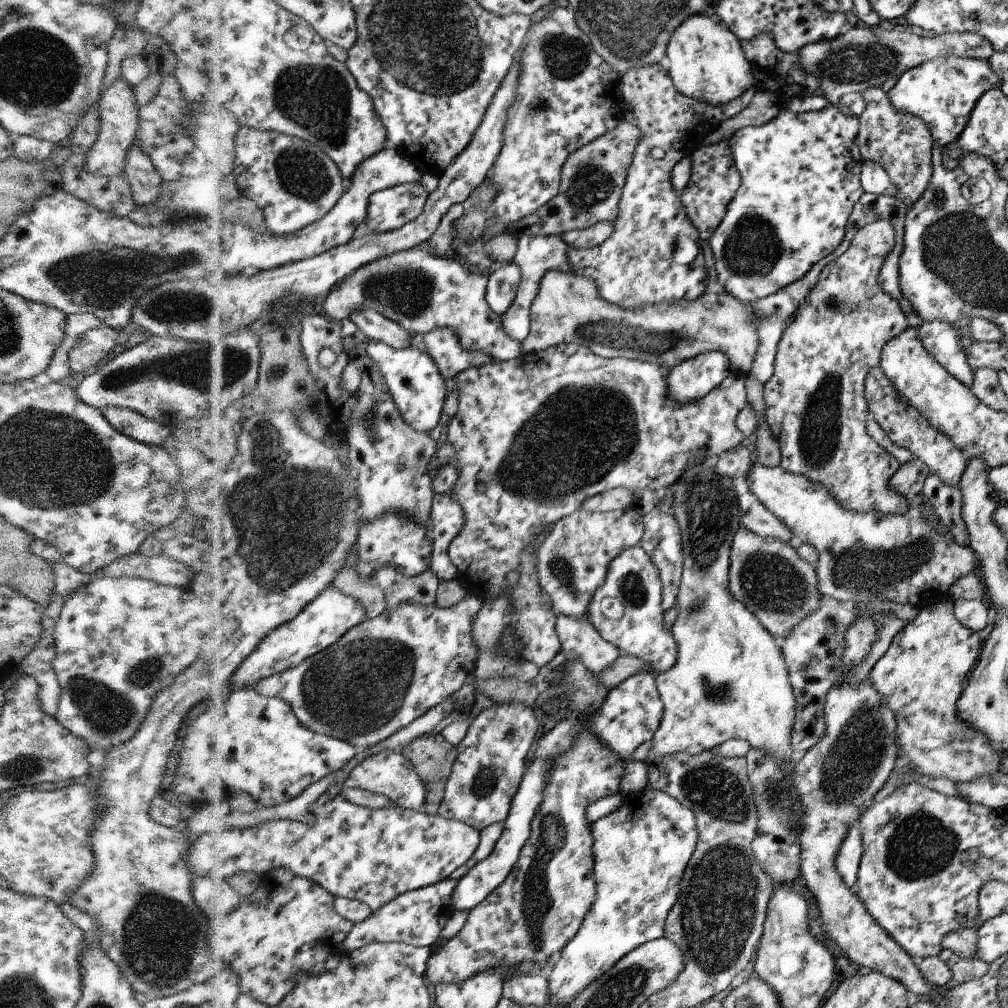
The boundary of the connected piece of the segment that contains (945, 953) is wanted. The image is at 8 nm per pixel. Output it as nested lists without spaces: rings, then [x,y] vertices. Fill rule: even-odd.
[[[943,949],[939,957],[952,970],[952,978],[949,983],[952,987],[972,979],[982,978],[989,969],[989,964],[981,959],[966,960],[966,958],[952,952],[950,949]]]

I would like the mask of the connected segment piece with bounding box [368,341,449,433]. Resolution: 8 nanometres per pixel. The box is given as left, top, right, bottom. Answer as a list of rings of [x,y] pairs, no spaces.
[[[373,341],[368,346],[368,354],[378,362],[396,399],[396,404],[408,424],[420,432],[433,433],[444,420],[449,391],[447,379],[429,351],[424,348],[423,344],[396,350],[386,342]]]

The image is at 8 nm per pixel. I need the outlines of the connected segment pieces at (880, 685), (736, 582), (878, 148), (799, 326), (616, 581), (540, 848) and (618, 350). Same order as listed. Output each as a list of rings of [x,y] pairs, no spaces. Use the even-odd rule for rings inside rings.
[[[940,603],[932,608],[921,608],[919,615],[916,616],[912,622],[906,624],[906,626],[896,634],[895,638],[892,639],[887,652],[882,658],[880,658],[880,660],[878,660],[878,662],[876,662],[876,664],[874,664],[874,667],[870,672],[872,686],[880,692],[880,696],[884,696],[884,704],[888,706],[888,709],[891,709],[892,712],[895,713],[896,722],[898,724],[896,727],[898,748],[900,748],[902,756],[906,756],[906,758],[910,760],[909,766],[914,772],[916,772],[916,774],[918,774],[918,776],[927,776],[927,778],[946,776],[946,778],[960,784],[960,782],[970,782],[970,780],[974,780],[974,778],[980,778],[980,776],[984,776],[984,774],[990,776],[990,774],[994,774],[994,772],[998,772],[1000,766],[1002,766],[1002,752],[1000,752],[1000,750],[994,750],[994,748],[988,744],[988,738],[986,738],[982,732],[974,730],[968,722],[962,722],[962,720],[960,720],[958,709],[956,708],[956,704],[960,699],[960,692],[964,691],[968,676],[978,662],[980,652],[982,651],[982,644],[984,643],[983,638],[983,635],[978,632],[972,632],[972,630],[968,630],[964,624],[960,624],[959,618],[955,616],[954,604],[952,603]]]
[[[746,527],[736,531],[734,542],[731,544],[730,589],[732,596],[755,613],[759,617],[760,624],[763,624],[772,636],[781,640],[788,638],[788,634],[792,632],[792,628],[796,628],[796,624],[800,624],[804,618],[816,612],[820,608],[820,600],[823,599],[815,567],[808,561],[802,560],[798,552],[798,545],[795,539],[784,542],[774,536],[764,538]]]
[[[880,86],[864,90],[862,98],[866,106],[859,116],[860,156],[866,162],[880,164],[898,190],[894,198],[910,206],[924,194],[932,178],[931,150],[934,140],[931,130],[922,118],[898,112],[888,92],[884,92]]]
[[[879,220],[864,225],[855,234],[855,238],[851,240],[850,246],[843,252],[836,260],[832,260],[826,267],[823,268],[822,274],[819,275],[819,282],[815,285],[815,288],[808,294],[807,300],[800,304],[799,310],[795,313],[794,320],[791,324],[782,332],[782,337],[779,340],[777,347],[777,353],[775,354],[775,367],[773,368],[773,374],[768,382],[763,384],[764,392],[764,404],[766,404],[766,410],[764,414],[766,416],[766,424],[770,429],[771,436],[774,438],[774,442],[778,444],[781,450],[781,463],[782,468],[787,469],[788,472],[802,474],[807,476],[812,482],[818,482],[822,484],[832,496],[834,500],[850,510],[850,512],[883,512],[884,514],[906,514],[908,510],[908,500],[894,492],[890,488],[891,478],[895,475],[895,472],[899,470],[900,463],[893,457],[891,453],[888,453],[867,431],[867,419],[870,416],[870,406],[867,404],[866,398],[866,378],[868,372],[871,372],[872,368],[878,367],[880,360],[883,359],[883,350],[892,339],[896,336],[906,332],[910,328],[908,318],[902,311],[898,299],[890,296],[888,292],[884,292],[884,288],[880,286],[880,270],[884,266],[884,260],[890,254],[890,251],[895,247],[895,229],[892,224],[885,220]],[[832,297],[837,297],[841,301],[841,305],[832,302]]]
[[[639,544],[626,548],[620,555],[610,563],[610,570],[607,572],[607,580],[599,587],[599,590],[592,596],[590,607],[587,611],[587,618],[592,626],[600,633],[600,636],[617,646],[622,653],[641,658],[648,662],[653,674],[667,671],[674,667],[678,659],[678,648],[675,637],[671,630],[664,626],[663,609],[663,581],[659,575],[659,569],[648,553]]]
[[[588,721],[584,722],[584,730],[576,736],[574,746],[576,748],[554,760],[542,802],[532,818],[530,838],[522,846],[522,852],[506,880],[470,910],[462,930],[432,955],[427,978],[433,987],[437,984],[464,982],[488,968],[498,966],[512,969],[523,962],[544,965],[556,952],[562,952],[578,934],[585,914],[596,900],[593,838],[591,824],[587,819],[587,807],[604,796],[619,792],[624,759],[614,754],[611,748],[594,736],[594,732],[588,730]]]
[[[548,270],[530,308],[530,332],[522,340],[522,355],[546,351],[560,343],[576,343],[607,359],[640,359],[671,369],[685,359],[722,350],[731,360],[733,373],[746,376],[758,343],[754,320],[751,303],[743,303],[729,293],[704,293],[692,301],[622,308],[602,300],[594,280],[572,272]]]

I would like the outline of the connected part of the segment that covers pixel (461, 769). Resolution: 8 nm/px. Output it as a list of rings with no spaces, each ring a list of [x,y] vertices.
[[[523,701],[501,702],[498,706],[486,708],[469,724],[467,735],[459,744],[460,756],[455,764],[455,771],[447,786],[447,795],[441,807],[441,815],[450,820],[460,820],[481,831],[494,823],[505,822],[512,796],[519,790],[518,784],[523,780],[522,774],[526,770],[526,752],[530,750],[534,736],[538,732],[538,720],[532,708],[524,706]]]

